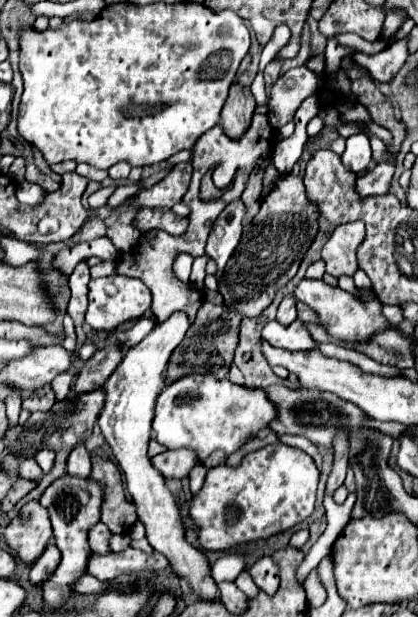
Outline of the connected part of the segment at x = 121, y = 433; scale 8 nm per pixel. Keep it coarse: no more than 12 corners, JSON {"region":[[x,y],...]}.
{"region":[[171,315],[127,351],[97,423],[155,551],[213,599],[203,551],[147,457],[155,399],[189,323]]}

